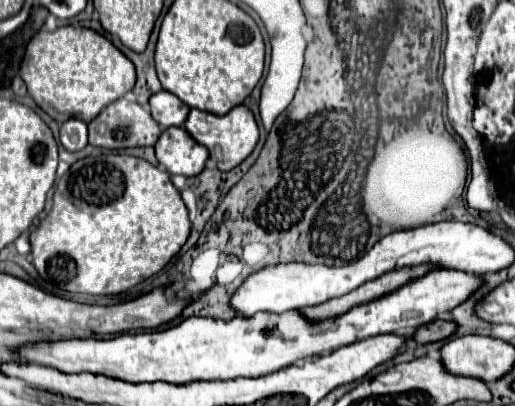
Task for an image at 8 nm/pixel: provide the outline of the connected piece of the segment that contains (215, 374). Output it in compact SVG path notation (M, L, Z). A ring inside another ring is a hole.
M436 269L436 271L426 273L424 277L408 281L406 285L394 289L392 293L386 293L386 297L378 297L376 301L368 301L364 305L352 307L342 317L328 317L328 321L320 321L320 325L308 325L308 321L304 321L304 317L300 317L298 309L286 311L282 315L278 315L278 313L256 313L252 317L238 315L230 321L210 319L210 317L188 317L180 325L164 329L164 331L138 333L138 335L118 335L114 339L66 339L66 341L56 341L56 343L36 343L36 345L24 345L18 353L30 363L50 365L50 367L64 371L64 373L96 373L96 375L108 375L114 379L122 379L128 383L166 381L166 383L182 385L192 383L192 381L210 381L210 379L262 377L262 375L270 375L274 371L280 371L288 365L294 365L302 359L310 359L314 355L350 345L352 341L362 341L364 337L376 337L380 333L410 335L420 325L430 323L436 315L452 311L478 287L480 287L480 279L476 275L468 275L462 271Z

